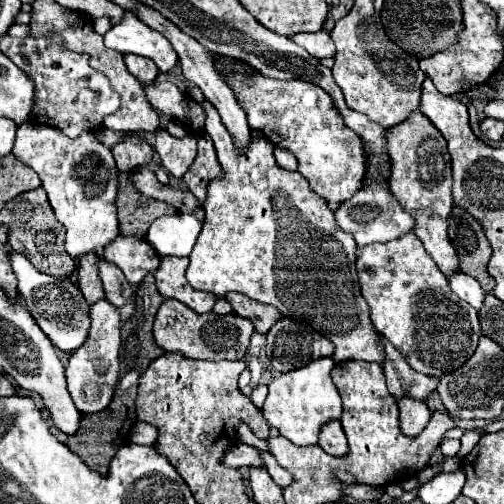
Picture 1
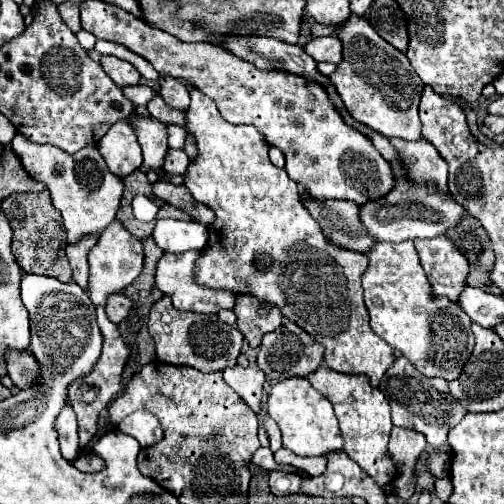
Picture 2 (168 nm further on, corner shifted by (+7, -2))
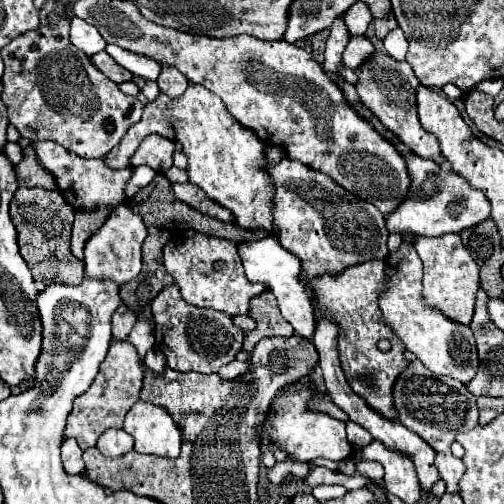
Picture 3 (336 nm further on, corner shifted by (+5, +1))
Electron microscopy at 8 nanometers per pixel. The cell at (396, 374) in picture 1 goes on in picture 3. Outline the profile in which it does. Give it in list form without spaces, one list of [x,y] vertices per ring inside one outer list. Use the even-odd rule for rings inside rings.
[[[412,360],[408,368],[394,382],[394,410],[398,414],[398,422],[408,430],[416,432],[436,450],[436,466],[440,470],[442,480],[446,482],[448,492],[458,492],[458,480],[464,474],[462,460],[454,458],[450,452],[450,444],[454,442],[458,432],[472,430],[478,424],[476,396],[472,396],[466,386],[450,376],[432,374],[422,362]]]

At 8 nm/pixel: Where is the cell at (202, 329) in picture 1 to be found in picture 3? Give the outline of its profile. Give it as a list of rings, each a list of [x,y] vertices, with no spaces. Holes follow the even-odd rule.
[[[176,284],[166,286],[152,302],[152,314],[156,322],[156,348],[166,356],[172,370],[180,372],[218,372],[220,366],[232,362],[242,350],[242,330],[232,324],[232,318],[224,312],[190,306],[182,300]]]

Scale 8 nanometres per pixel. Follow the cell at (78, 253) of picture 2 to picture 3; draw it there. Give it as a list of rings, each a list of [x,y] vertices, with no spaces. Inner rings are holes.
[[[108,208],[94,210],[94,212],[88,212],[88,214],[76,212],[76,222],[74,222],[74,228],[72,228],[72,254],[78,260],[84,258],[84,244],[106,222],[108,214],[110,214]]]

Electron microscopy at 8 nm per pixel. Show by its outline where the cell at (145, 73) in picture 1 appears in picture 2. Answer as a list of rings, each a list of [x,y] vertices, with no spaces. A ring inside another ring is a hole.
[[[104,55],[100,59],[102,69],[106,71],[106,75],[118,85],[118,87],[126,87],[126,85],[138,85],[140,81],[140,73],[136,73],[134,65],[128,65],[126,61],[120,61],[118,57],[108,57]]]

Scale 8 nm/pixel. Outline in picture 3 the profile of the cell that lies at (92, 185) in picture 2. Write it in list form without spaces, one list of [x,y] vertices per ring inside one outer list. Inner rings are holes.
[[[32,142],[32,148],[36,150],[38,162],[54,176],[58,190],[76,212],[90,212],[104,206],[116,208],[120,202],[126,200],[124,190],[134,174],[132,168],[112,170],[104,164],[102,158],[78,158],[74,152],[68,152],[56,142]]]

